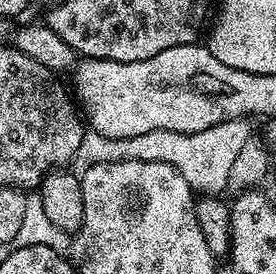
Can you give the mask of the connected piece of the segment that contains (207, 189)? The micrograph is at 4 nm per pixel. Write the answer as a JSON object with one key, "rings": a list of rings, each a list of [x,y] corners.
{"rings":[[[245,119],[223,121],[203,129],[199,133],[175,133],[167,129],[154,129],[152,133],[139,133],[139,137],[115,139],[103,137],[92,129],[86,130],[83,140],[71,164],[74,175],[80,177],[97,164],[109,164],[115,161],[159,161],[174,167],[189,182],[194,192],[202,196],[220,196],[229,186],[231,168],[235,157],[247,145],[251,137],[248,122]]]}

